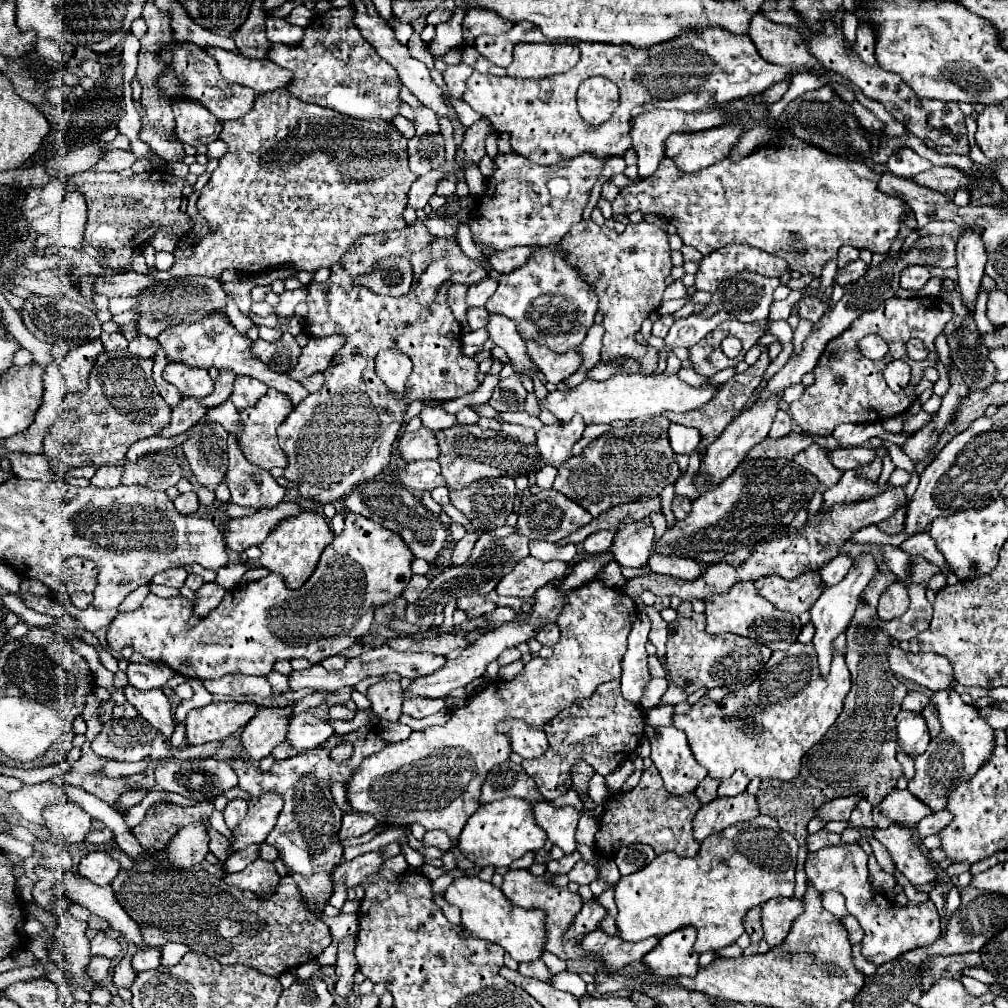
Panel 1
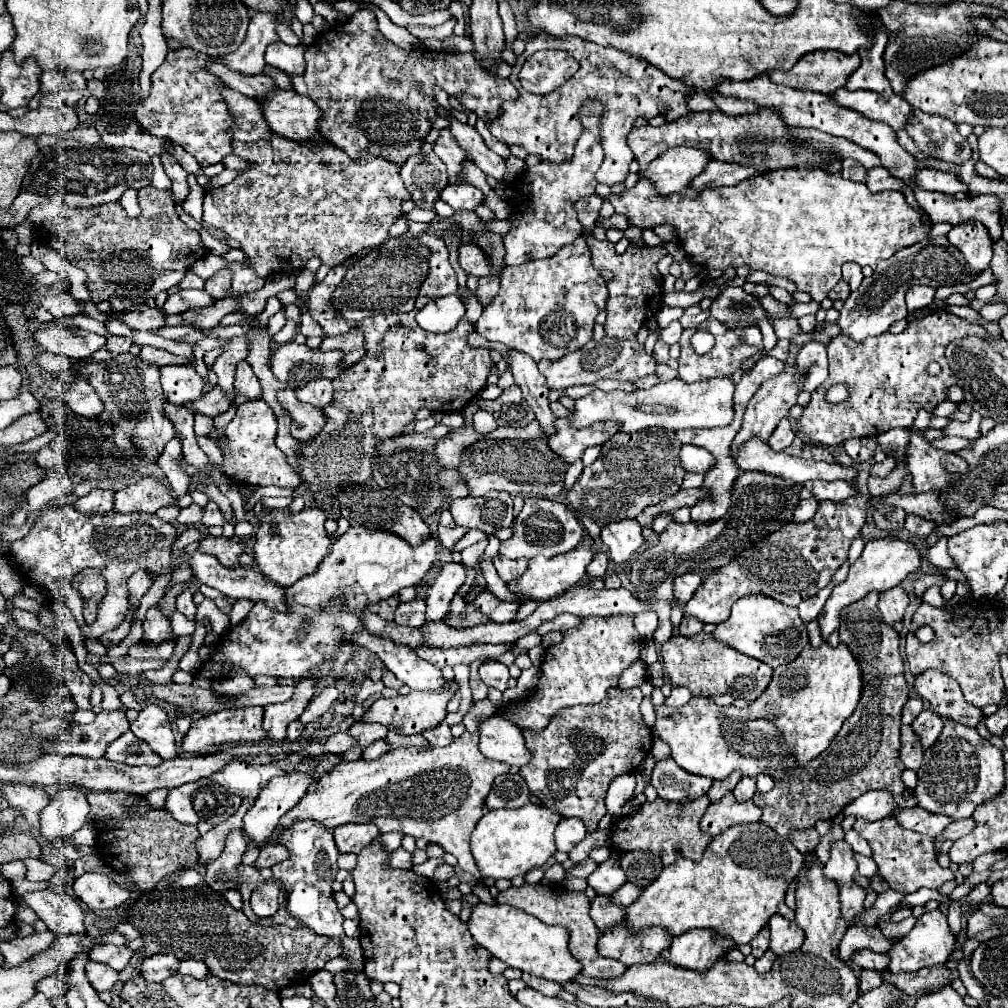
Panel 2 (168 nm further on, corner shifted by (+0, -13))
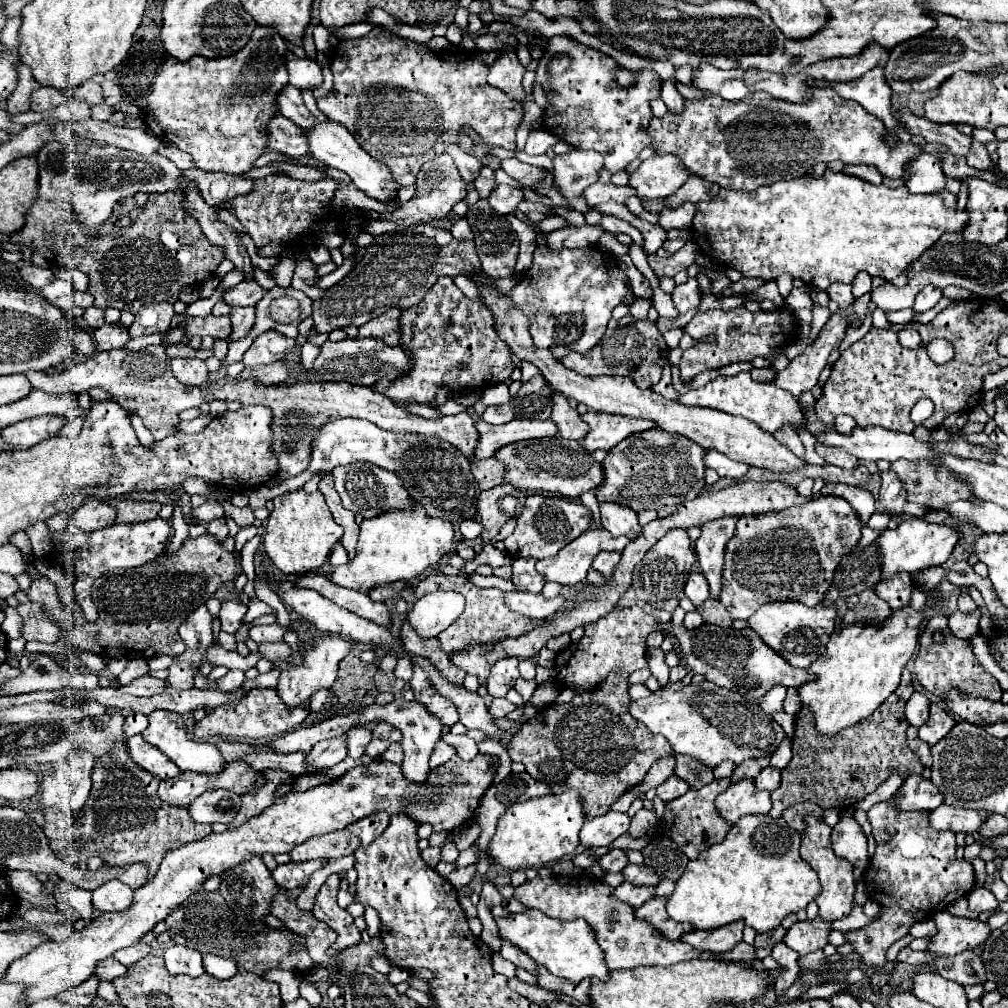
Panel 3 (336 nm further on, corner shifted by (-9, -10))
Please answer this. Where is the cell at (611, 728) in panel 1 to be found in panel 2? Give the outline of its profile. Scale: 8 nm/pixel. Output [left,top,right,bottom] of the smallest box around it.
[520,688,652,832]

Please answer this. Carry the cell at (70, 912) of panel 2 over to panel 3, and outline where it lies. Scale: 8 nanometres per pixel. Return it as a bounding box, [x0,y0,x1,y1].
[5,871,59,907]

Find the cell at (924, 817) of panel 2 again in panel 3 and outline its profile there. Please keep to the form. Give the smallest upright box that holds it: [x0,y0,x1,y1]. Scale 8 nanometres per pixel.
[929,805,987,833]

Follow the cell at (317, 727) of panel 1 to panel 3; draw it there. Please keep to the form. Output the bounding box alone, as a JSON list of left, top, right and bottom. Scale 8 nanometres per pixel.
[347,727,371,759]

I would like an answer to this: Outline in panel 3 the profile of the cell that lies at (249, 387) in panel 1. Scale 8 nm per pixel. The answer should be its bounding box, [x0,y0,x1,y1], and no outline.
[243,331,295,369]

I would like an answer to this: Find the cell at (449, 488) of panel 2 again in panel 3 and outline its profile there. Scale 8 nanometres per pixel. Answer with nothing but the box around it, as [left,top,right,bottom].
[471,459,503,489]

